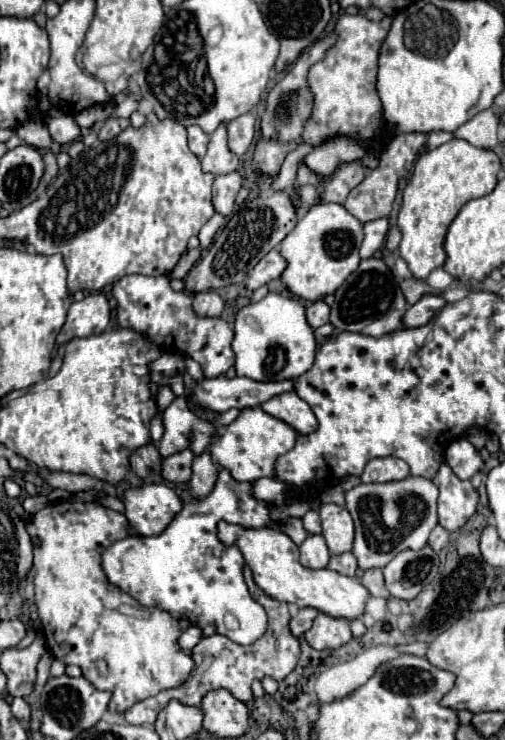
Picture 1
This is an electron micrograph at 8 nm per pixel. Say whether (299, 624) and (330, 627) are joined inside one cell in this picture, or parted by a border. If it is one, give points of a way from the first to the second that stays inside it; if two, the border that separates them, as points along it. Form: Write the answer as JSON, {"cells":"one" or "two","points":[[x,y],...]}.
{"cells":"two","points":[[304,636],[304,634],[313,626],[313,621],[317,618],[317,615],[319,615],[319,613]]}

